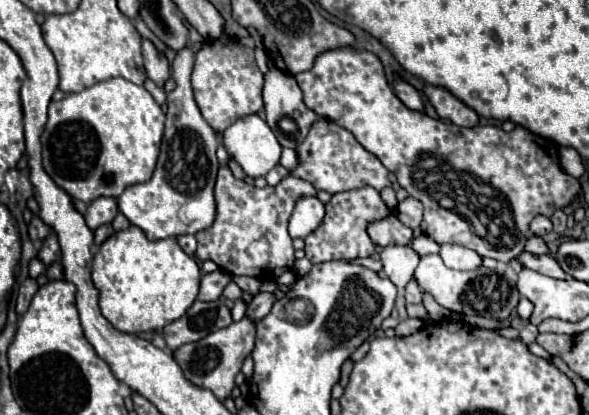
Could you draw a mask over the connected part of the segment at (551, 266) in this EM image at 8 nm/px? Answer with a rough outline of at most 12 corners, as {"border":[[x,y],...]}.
{"border":[[522,251],[516,261],[554,279],[566,279],[556,259]]}

